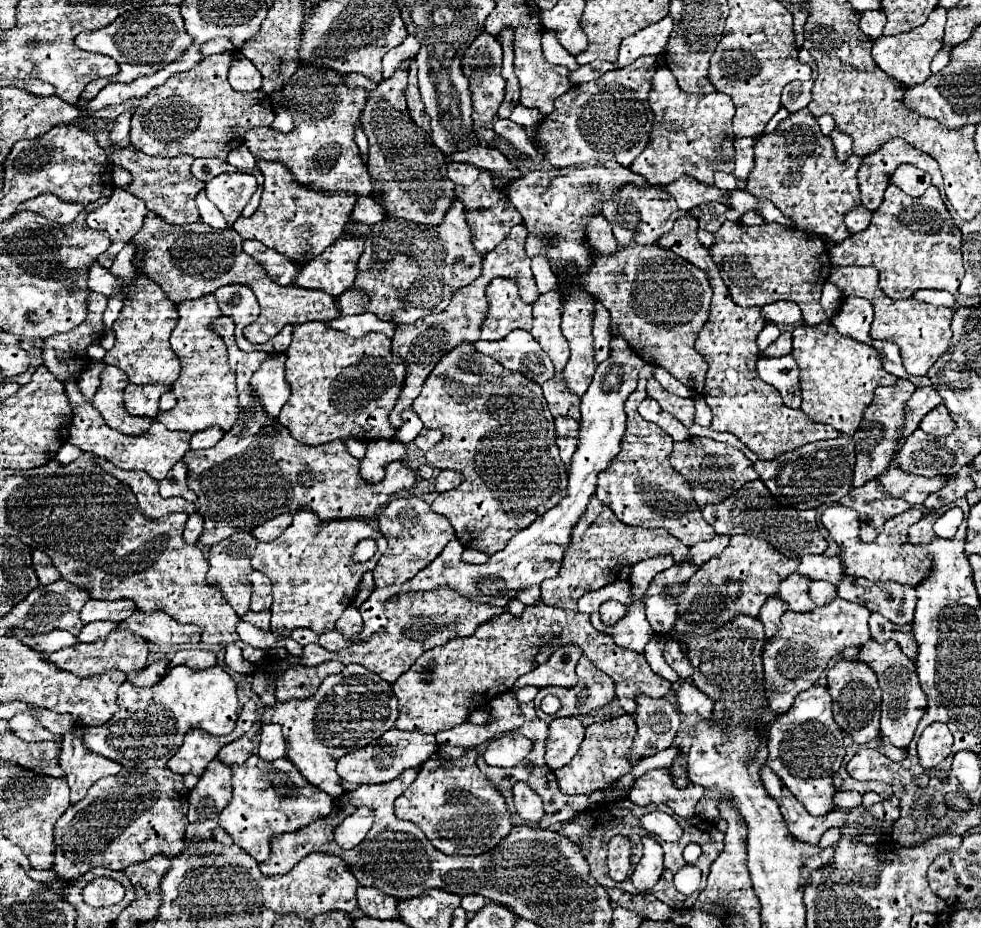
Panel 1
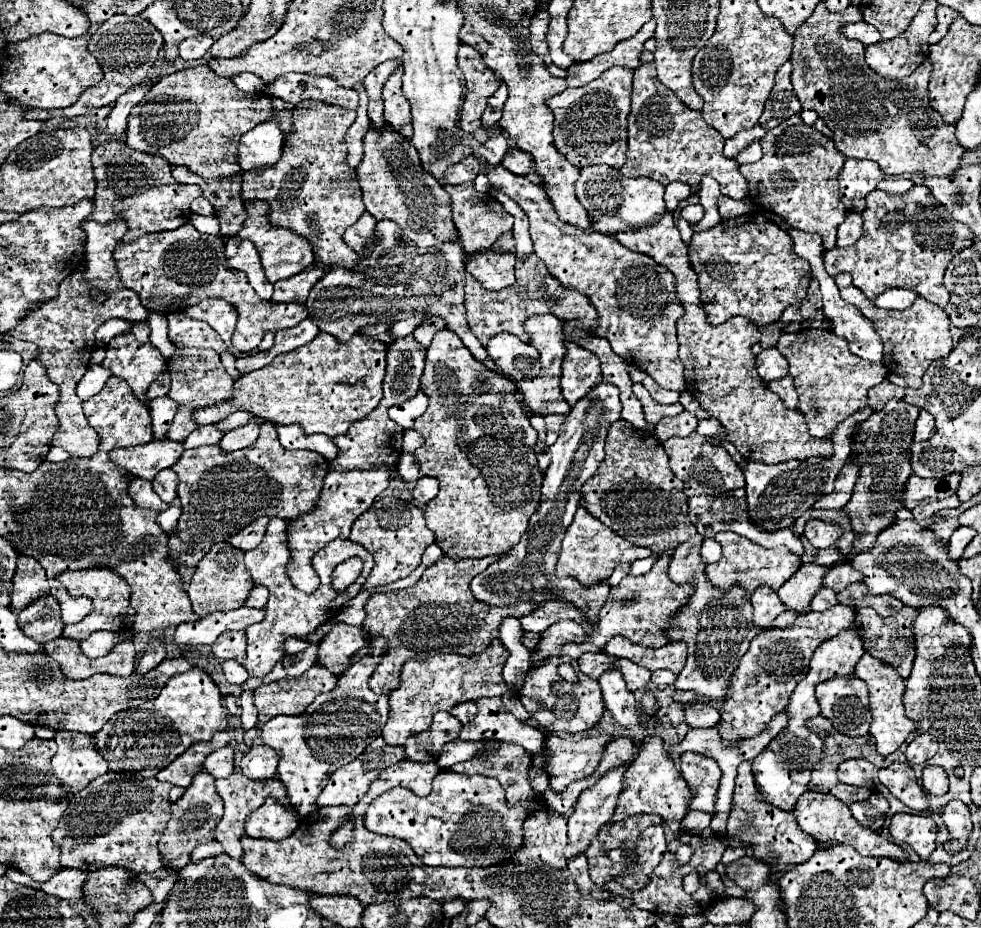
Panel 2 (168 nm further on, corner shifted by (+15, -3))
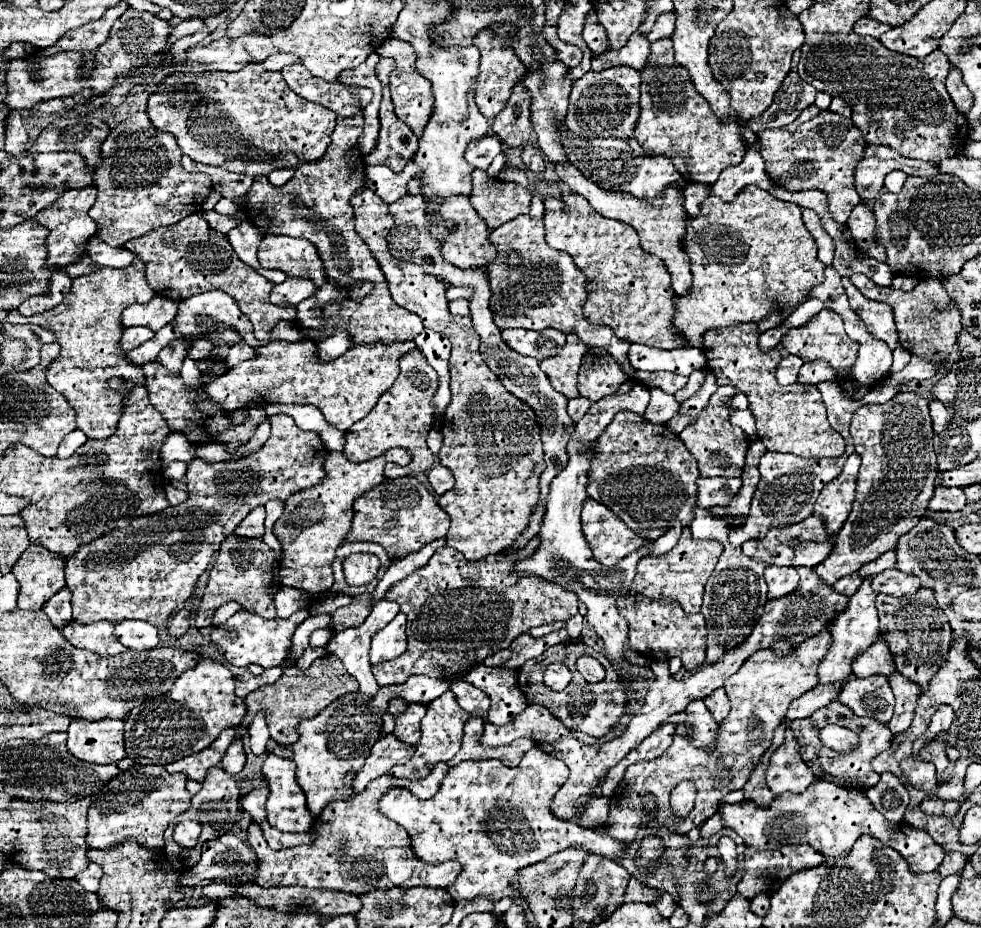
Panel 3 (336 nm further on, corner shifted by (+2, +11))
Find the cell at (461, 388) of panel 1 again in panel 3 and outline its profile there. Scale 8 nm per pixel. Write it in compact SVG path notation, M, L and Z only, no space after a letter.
M361 188L357 196L353 196L355 206L355 232L361 236L361 240L369 246L373 256L377 258L391 290L391 298L403 306L409 312L415 312L423 324L429 328L443 332L453 348L449 358L449 372L451 372L451 402L441 418L441 434L443 434L443 446L439 450L439 460L443 466L451 468L455 476L455 486L445 492L439 498L439 506L453 518L453 524L447 532L447 544L459 552L467 560L481 560L483 556L503 552L507 546L511 546L529 526L529 518L535 512L535 506L539 504L539 478L545 470L543 460L543 444L541 444L541 430L537 424L537 416L529 404L525 404L521 398L509 394L501 380L495 376L495 372L485 364L485 360L479 354L479 336L473 330L469 316L453 316L447 310L446 286L423 271L421 266L410 262L401 262L393 258L387 250L387 234L393 228L393 216L389 214L389 206L369 188Z

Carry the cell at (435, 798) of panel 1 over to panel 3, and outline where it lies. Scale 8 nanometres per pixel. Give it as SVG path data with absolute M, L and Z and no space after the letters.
M533 746L517 768L505 766L501 760L481 760L481 762L461 762L449 768L439 792L431 800L415 798L407 788L389 788L379 800L379 812L389 820L401 824L413 842L413 850L429 864L441 864L445 860L457 860L463 866L461 876L447 888L453 900L473 900L477 896L499 896L509 888L509 880L519 868L537 864L545 860L549 854L555 854L567 846L583 846L593 854L603 854L607 858L617 858L623 854L627 846L601 832L593 832L589 828L581 828L571 820L561 820L551 812L551 800L565 784L569 776L569 768L557 760L541 752Z

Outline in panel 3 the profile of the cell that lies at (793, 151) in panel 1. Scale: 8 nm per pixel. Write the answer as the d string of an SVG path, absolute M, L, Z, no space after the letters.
M811 104L797 116L795 122L775 130L763 130L759 140L763 148L761 156L765 160L765 172L775 186L783 186L789 192L811 188L821 190L829 196L829 214L833 220L839 224L847 222L851 210L861 202L853 186L853 168L865 148L861 132L853 128L849 118Z

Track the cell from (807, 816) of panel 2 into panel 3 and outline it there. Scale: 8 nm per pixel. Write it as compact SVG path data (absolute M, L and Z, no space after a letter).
M815 780L801 794L779 794L771 808L757 808L755 804L739 802L739 804L723 804L719 808L723 816L723 824L733 828L747 846L757 850L773 850L783 844L811 844L825 858L845 856L853 846L857 836L869 834L883 844L895 848L913 868L913 872L931 872L937 868L945 856L945 850L933 842L933 838L925 830L917 830L905 824L893 824L885 820L869 802L863 790L841 788L833 782Z

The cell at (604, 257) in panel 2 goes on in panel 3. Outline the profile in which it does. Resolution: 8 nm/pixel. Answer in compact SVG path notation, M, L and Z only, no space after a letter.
M537 178L533 184L541 196L559 198L565 204L563 210L545 212L545 240L551 248L571 254L575 264L589 278L589 300L583 306L585 318L591 324L605 324L613 328L619 338L633 344L663 350L689 346L689 340L673 324L677 308L669 270L659 256L641 248L637 232L627 224L593 212L583 196L565 192L559 182Z

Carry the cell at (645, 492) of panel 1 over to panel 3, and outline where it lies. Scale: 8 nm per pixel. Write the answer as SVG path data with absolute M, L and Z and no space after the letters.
M621 410L595 444L587 494L611 508L637 536L653 542L671 526L693 522L697 478L697 462L667 424L653 424L641 414Z

